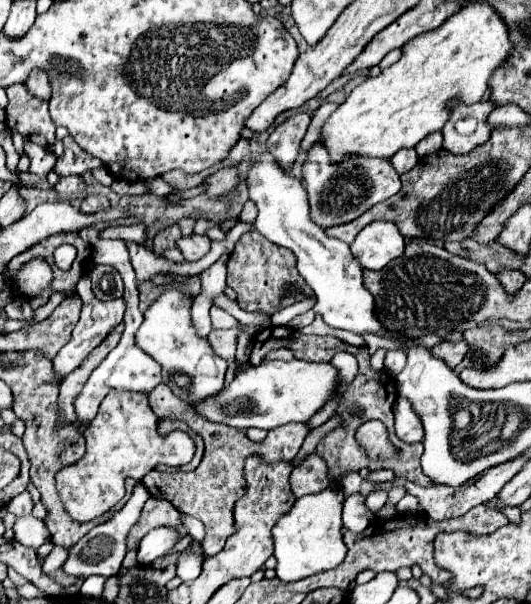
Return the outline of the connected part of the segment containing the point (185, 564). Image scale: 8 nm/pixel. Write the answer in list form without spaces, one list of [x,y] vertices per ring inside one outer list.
[[[184,553],[180,557],[180,561],[178,561],[176,575],[182,581],[190,581],[190,579],[196,579],[200,575],[200,569],[202,569],[202,559],[200,557],[194,557],[194,553],[190,553],[190,555]]]

